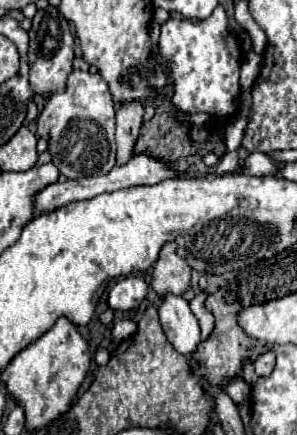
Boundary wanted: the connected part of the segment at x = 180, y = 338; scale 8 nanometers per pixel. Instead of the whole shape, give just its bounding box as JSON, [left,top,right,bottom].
[158,293,200,355]

